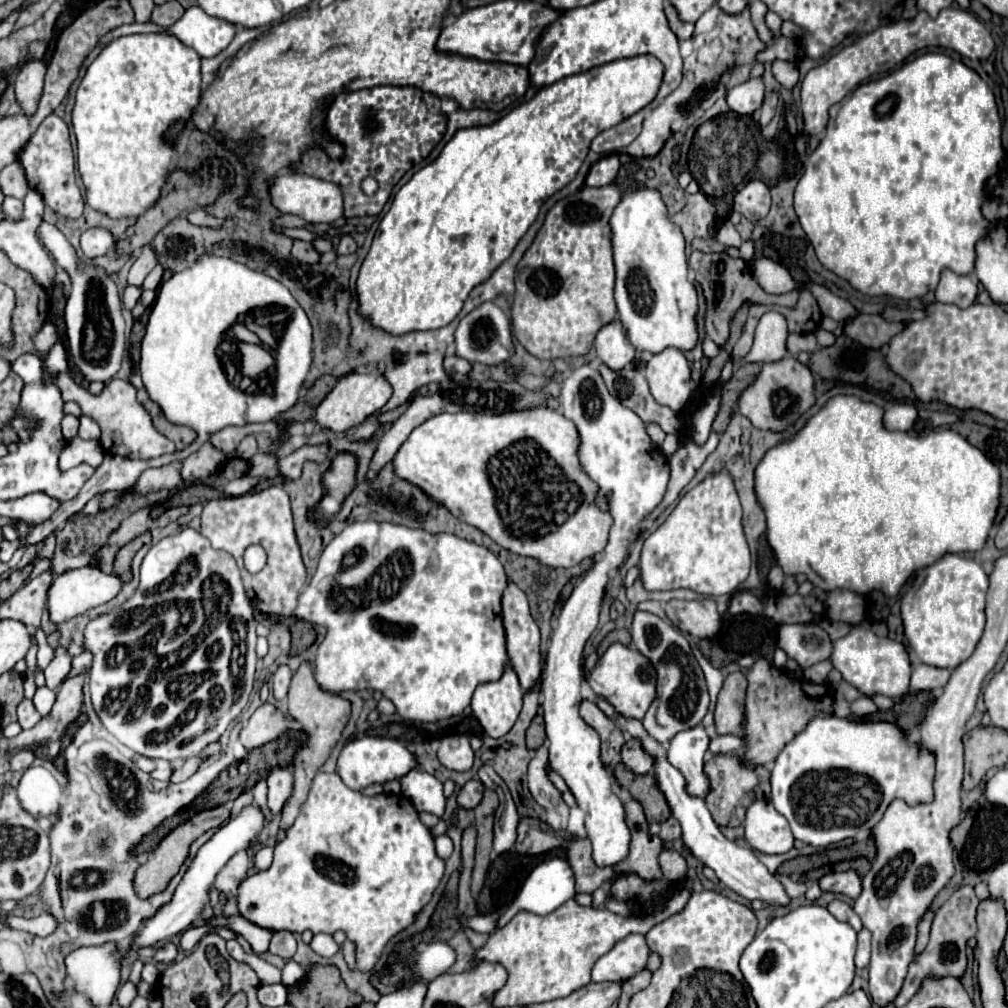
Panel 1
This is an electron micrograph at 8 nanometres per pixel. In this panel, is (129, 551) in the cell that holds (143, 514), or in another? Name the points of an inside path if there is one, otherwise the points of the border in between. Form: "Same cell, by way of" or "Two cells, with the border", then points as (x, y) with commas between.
Two cells, with the border (114, 563), (116, 555), (122, 550), (122, 547), (126, 546), (126, 543), (130, 543), (130, 541), (137, 539), (138, 535), (152, 530)

